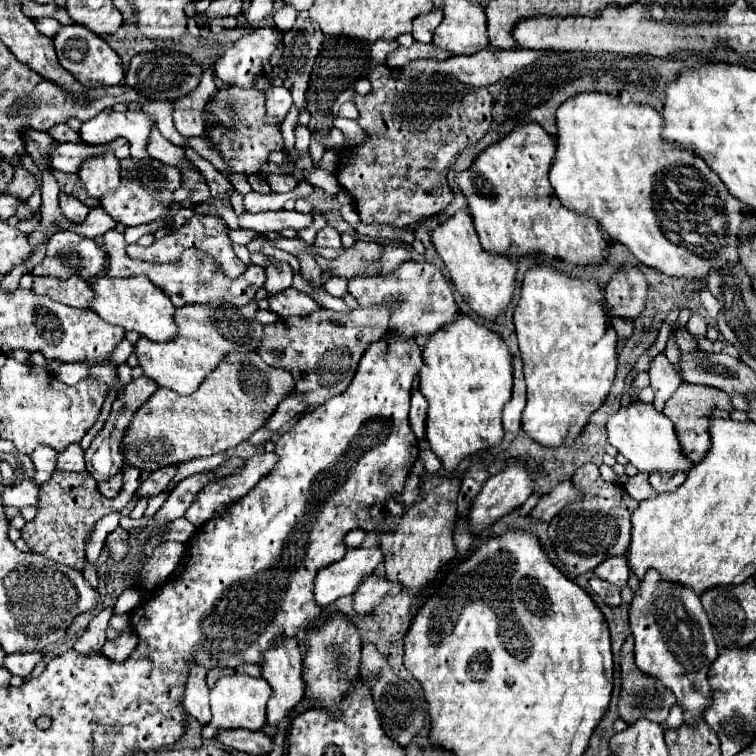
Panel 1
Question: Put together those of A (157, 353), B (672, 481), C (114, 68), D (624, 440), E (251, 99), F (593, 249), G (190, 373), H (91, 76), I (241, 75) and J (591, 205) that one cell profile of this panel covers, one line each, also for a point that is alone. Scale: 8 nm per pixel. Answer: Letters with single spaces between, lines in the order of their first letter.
A G
B
C H
D
E
F
I
J

